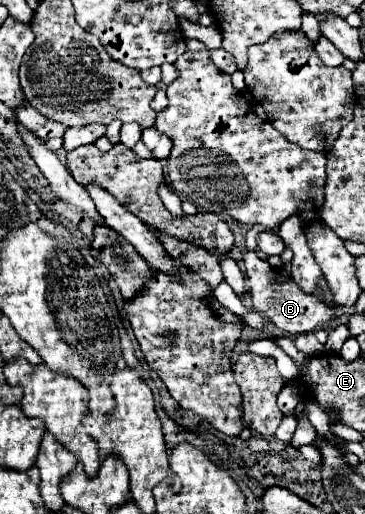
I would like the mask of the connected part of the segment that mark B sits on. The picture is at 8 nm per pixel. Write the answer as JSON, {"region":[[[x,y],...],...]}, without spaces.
{"region":[[[244,251],[242,265],[246,269],[246,281],[250,287],[248,291],[250,291],[254,309],[264,313],[280,331],[290,333],[290,335],[308,333],[308,331],[314,331],[316,327],[320,327],[332,319],[334,307],[328,305],[324,301],[324,297],[302,291],[290,275],[286,275],[282,269],[272,269],[268,265],[268,261],[260,259],[254,251]]]}

